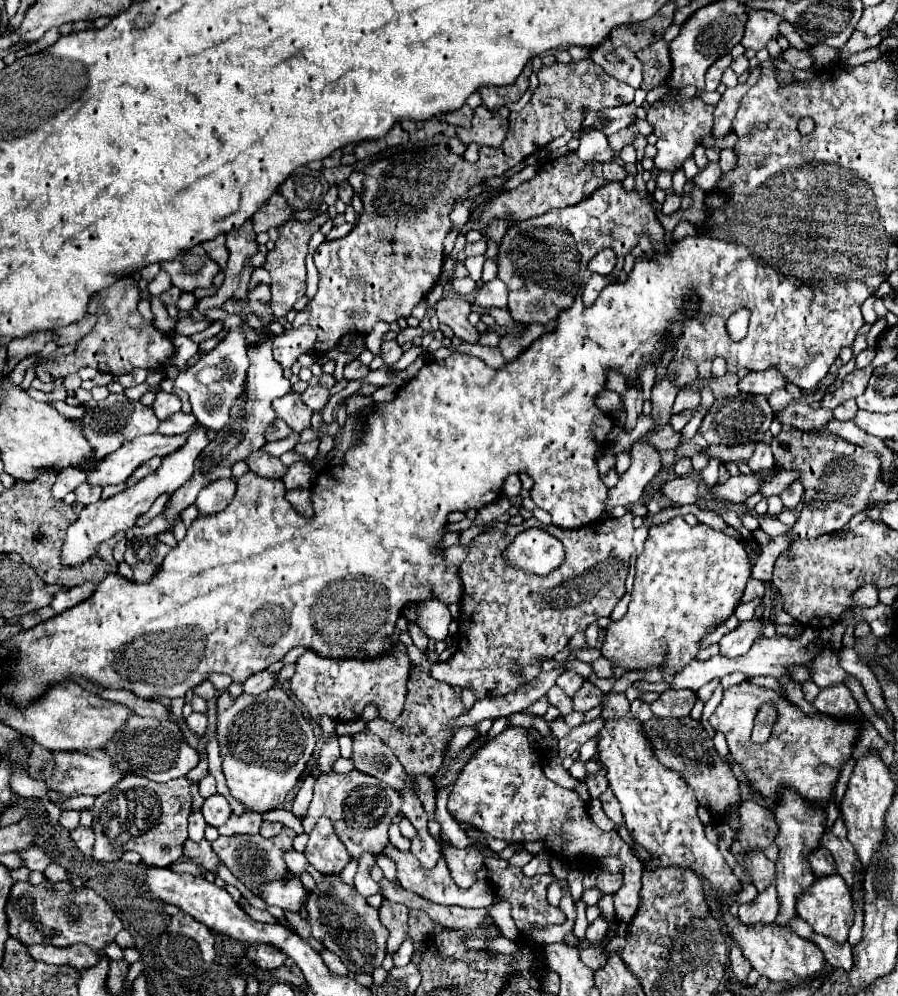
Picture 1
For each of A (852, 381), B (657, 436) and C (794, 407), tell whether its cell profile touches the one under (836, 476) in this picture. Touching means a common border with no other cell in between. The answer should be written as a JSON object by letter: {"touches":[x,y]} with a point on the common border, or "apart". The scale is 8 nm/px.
{"A":"apart","B":"apart","C":{"touches":[799,429]}}

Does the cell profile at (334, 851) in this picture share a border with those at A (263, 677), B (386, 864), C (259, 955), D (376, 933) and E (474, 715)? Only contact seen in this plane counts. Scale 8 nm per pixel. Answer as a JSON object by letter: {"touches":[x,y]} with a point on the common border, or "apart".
{"A":"apart","B":"apart","C":"apart","D":{"touches":[330,873]},"E":"apart"}

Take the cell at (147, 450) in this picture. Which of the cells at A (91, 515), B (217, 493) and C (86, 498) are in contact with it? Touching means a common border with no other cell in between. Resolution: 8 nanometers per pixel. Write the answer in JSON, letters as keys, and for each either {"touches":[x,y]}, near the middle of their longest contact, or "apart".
{"A":{"touches":[180,447]},"B":"apart","C":{"touches":[93,484]}}

